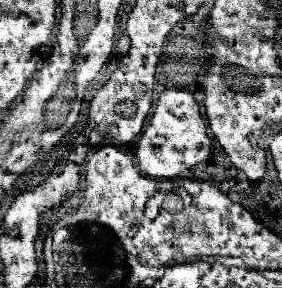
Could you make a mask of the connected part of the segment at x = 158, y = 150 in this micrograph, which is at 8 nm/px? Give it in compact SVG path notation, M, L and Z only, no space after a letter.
M165 90L155 104L155 112L149 118L149 126L137 142L135 154L141 172L153 176L155 180L169 180L199 162L208 161L211 151L212 139L207 134L207 124L199 112L195 96L185 90Z

